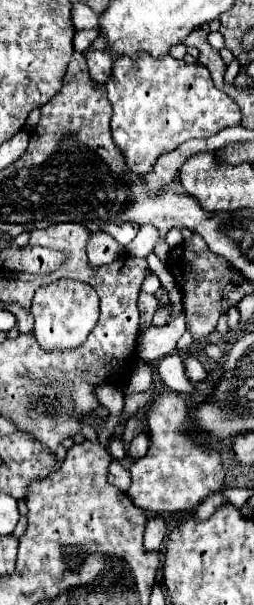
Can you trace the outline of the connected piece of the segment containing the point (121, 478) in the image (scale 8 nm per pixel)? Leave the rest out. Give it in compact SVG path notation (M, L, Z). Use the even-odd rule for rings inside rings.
M112 461L110 465L110 473L108 473L108 479L112 485L116 485L120 491L128 491L130 485L132 485L132 479L130 479L130 471L126 467L122 467L118 461Z

